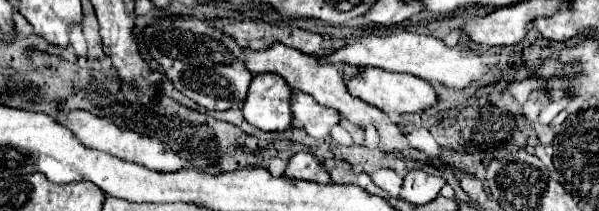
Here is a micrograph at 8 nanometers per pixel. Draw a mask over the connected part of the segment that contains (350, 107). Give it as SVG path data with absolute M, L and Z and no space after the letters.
M274 42L272 46L264 48L264 50L252 50L252 48L244 48L242 50L244 54L244 64L246 68L252 72L252 74L262 74L262 72L274 72L274 74L280 74L288 84L290 88L294 90L300 90L300 92L306 92L310 94L318 104L326 106L326 108L334 108L338 110L344 118L348 118L352 124L356 126L364 126L364 124L372 124L378 128L380 132L380 150L384 152L400 152L404 154L406 158L412 158L412 160L424 160L424 162L430 162L434 166L440 166L440 162L436 160L436 156L428 156L420 150L414 150L412 146L406 144L400 128L390 122L388 114L384 114L382 110L378 110L376 106L370 106L358 98L354 98L348 90L346 90L346 84L344 84L344 78L342 78L342 72L338 66L320 66L318 60L314 60L314 56L310 54L304 54L304 52L298 52L294 48L288 48L284 44L278 44Z

